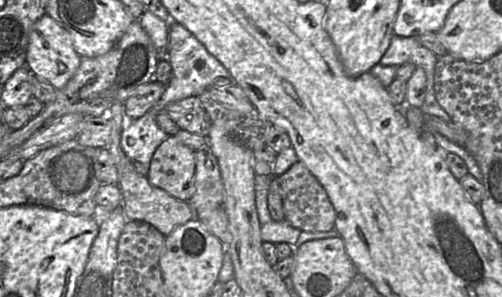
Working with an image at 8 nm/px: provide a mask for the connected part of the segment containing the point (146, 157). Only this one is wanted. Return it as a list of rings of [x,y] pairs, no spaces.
[[[171,100],[164,106],[155,104],[144,116],[135,120],[124,114],[120,146],[131,162],[150,167],[155,151],[169,137],[159,128],[156,116],[159,112],[165,112],[169,104],[179,100]]]

